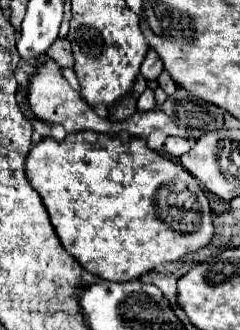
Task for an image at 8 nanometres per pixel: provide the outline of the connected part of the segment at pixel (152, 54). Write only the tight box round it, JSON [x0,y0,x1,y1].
[140,49,162,81]

